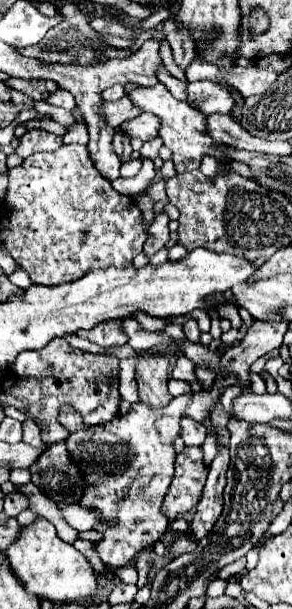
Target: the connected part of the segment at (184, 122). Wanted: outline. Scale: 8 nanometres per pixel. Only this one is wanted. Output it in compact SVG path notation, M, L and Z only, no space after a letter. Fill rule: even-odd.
M162 82L154 84L154 86L136 86L130 92L126 92L128 98L134 102L134 106L138 106L144 112L152 112L160 118L160 136L164 140L164 144L172 150L172 160L176 164L176 172L188 172L188 170L196 170L200 166L200 160L204 156L216 156L220 160L228 160L222 152L216 150L216 144L210 142L210 136L206 136L206 116L200 114L198 110L194 110L190 104L186 102L178 102L170 90L166 90L166 86L162 86Z

